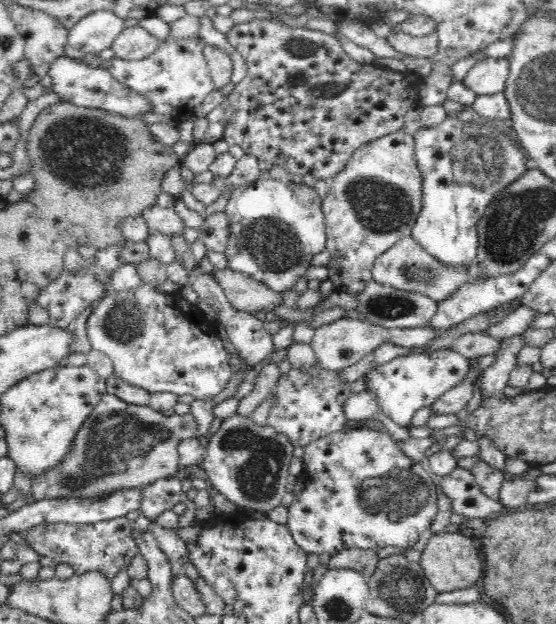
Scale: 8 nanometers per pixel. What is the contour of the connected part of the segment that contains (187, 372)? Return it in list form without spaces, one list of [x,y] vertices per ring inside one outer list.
[[[142,283],[138,289],[110,293],[100,301],[86,321],[91,349],[105,353],[113,361],[115,375],[126,383],[150,393],[168,392],[208,401],[214,399],[230,381],[229,353],[216,331],[216,324],[209,321],[196,305],[186,302],[179,292],[156,292],[154,287]]]

